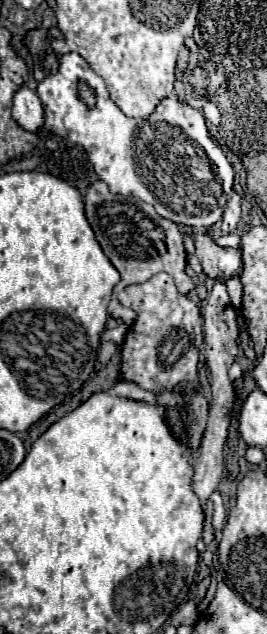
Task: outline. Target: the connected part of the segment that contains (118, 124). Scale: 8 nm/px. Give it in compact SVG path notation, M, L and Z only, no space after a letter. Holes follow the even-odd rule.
M78 52L60 58L60 70L38 84L38 96L44 104L46 133L82 144L96 174L112 192L140 198L152 204L160 216L190 228L210 228L222 218L224 196L232 190L234 170L220 146L208 136L200 110L182 100L164 98L152 116L128 118L110 100L104 80ZM80 78L96 90L96 106L92 110L78 102L78 88L66 84ZM75 138L80 138L80 142Z

